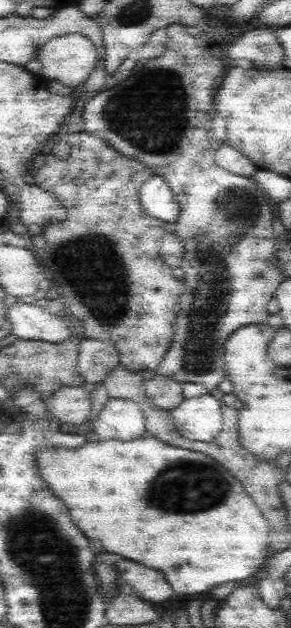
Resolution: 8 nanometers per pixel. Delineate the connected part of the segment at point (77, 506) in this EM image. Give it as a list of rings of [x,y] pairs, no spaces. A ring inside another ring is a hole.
[[[145,434],[130,441],[86,441],[83,446],[72,449],[43,447],[36,452],[36,465],[40,476],[43,477],[49,489],[53,490],[53,494],[57,498],[63,500],[63,504],[69,508],[71,518],[75,520],[75,524],[91,540],[91,548],[95,548],[95,552],[113,552],[113,554],[119,554],[123,558],[141,562],[149,568],[161,570],[163,576],[167,578],[167,582],[173,586],[173,590],[177,594],[201,594],[201,592],[211,590],[213,586],[219,586],[221,582],[227,584],[227,582],[235,582],[235,580],[237,582],[247,580],[249,576],[257,575],[260,571],[259,568],[264,568],[267,560],[272,555],[272,551],[268,548],[270,533],[267,520],[256,508],[253,500],[245,493],[240,482],[225,467],[206,454],[193,452],[186,448],[177,448],[175,445],[167,444],[158,438]]]

